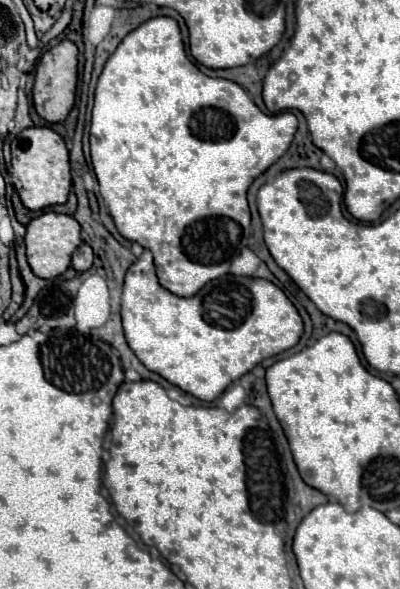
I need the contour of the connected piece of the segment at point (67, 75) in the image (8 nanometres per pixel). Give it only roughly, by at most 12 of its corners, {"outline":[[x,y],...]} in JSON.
{"outline":[[77,45],[45,51],[33,85],[35,111],[65,121],[75,105]]}

